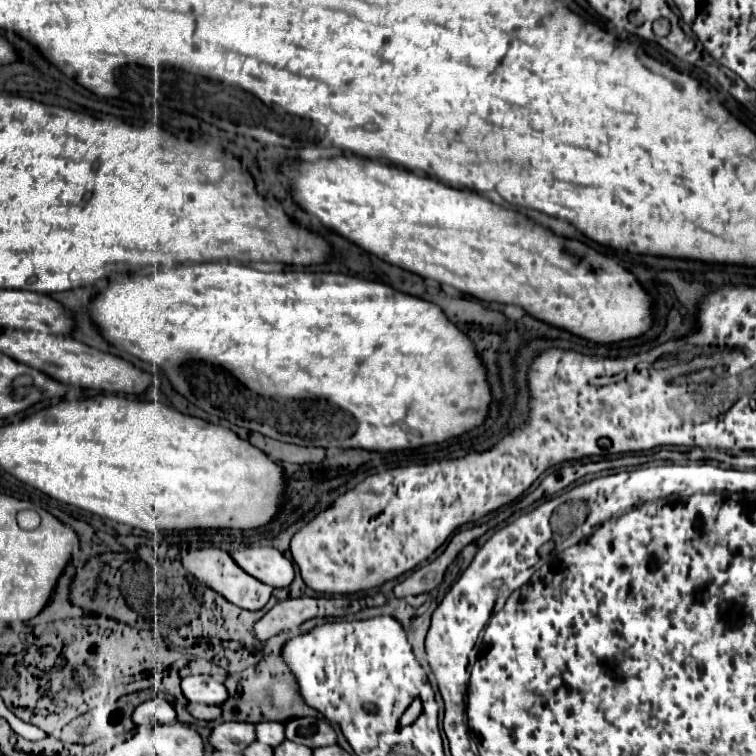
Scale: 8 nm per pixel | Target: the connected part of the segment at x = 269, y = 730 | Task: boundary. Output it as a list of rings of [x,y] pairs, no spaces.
[[[260,723],[256,725],[256,741],[276,747],[284,741],[284,723]]]

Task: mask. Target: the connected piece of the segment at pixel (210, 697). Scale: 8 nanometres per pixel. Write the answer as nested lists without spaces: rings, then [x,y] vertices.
[[[192,675],[182,679],[182,693],[188,701],[204,705],[222,705],[228,697],[226,687],[210,675]]]

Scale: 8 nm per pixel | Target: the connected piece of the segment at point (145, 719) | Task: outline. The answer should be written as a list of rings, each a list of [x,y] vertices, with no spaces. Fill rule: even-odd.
[[[164,694],[149,699],[140,704],[132,714],[132,720],[137,727],[141,725],[154,726],[169,724],[176,719],[176,711],[171,702],[165,699]]]

